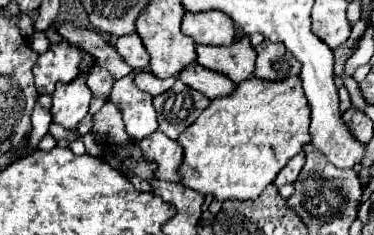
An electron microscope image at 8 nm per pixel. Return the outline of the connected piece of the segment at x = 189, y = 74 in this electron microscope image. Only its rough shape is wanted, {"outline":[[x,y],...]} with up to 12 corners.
{"outline":[[190,64],[178,74],[204,96],[228,96],[234,82],[218,72]]}

